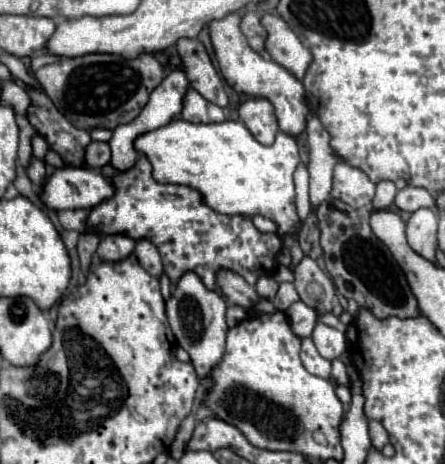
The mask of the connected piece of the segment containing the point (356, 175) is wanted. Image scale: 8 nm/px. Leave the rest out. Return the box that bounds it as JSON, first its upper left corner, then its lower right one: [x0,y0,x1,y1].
[330,163,374,209]

